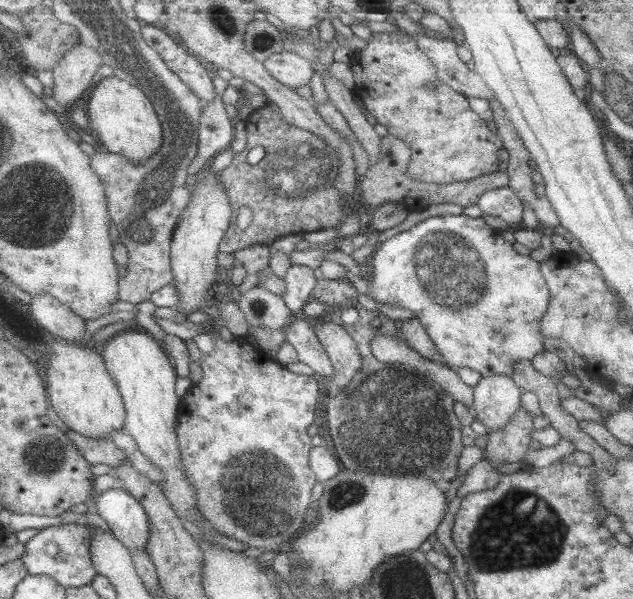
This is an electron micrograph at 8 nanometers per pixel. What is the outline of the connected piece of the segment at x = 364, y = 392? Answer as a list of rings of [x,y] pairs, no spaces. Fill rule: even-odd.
[[[322,277],[318,279],[313,298],[333,307],[335,314],[330,319],[349,330],[362,357],[360,371],[340,394],[333,396],[327,407],[331,435],[344,467],[369,474],[421,476],[440,485],[448,484],[455,478],[457,458],[463,449],[462,425],[454,415],[453,399],[415,366],[405,362],[390,364],[373,357],[373,337],[397,332],[399,321],[385,318],[383,313],[364,302],[357,293],[353,279],[331,281]],[[347,305],[361,311],[355,325],[345,325],[339,316],[339,311],[345,311]],[[373,318],[379,319],[379,328],[371,326]]]

